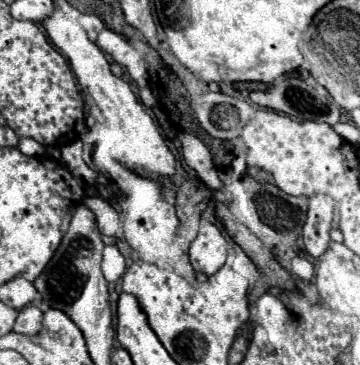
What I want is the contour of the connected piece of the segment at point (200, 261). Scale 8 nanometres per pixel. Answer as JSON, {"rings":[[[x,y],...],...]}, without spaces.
{"rings":[[[202,220],[200,232],[194,238],[194,242],[190,244],[190,262],[194,270],[202,270],[206,274],[214,274],[224,266],[224,258],[226,258],[226,238],[220,234],[220,230]]]}

